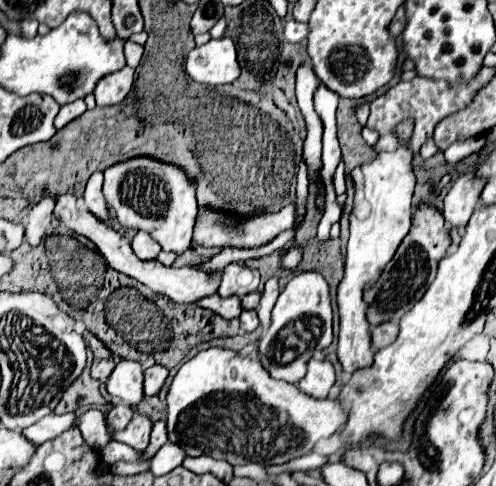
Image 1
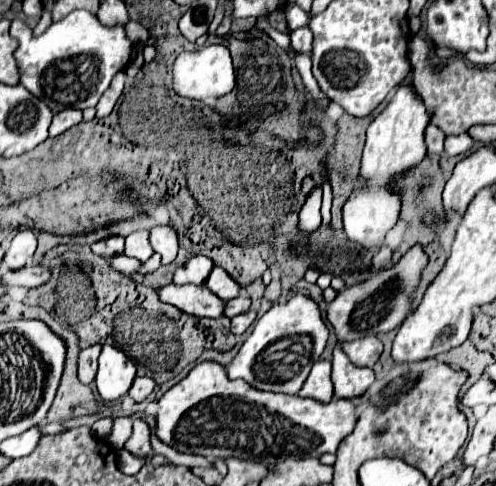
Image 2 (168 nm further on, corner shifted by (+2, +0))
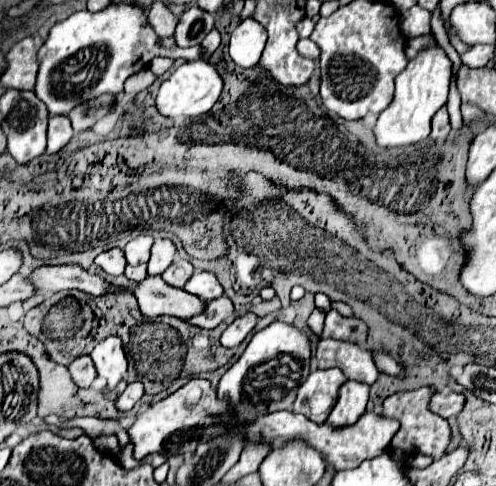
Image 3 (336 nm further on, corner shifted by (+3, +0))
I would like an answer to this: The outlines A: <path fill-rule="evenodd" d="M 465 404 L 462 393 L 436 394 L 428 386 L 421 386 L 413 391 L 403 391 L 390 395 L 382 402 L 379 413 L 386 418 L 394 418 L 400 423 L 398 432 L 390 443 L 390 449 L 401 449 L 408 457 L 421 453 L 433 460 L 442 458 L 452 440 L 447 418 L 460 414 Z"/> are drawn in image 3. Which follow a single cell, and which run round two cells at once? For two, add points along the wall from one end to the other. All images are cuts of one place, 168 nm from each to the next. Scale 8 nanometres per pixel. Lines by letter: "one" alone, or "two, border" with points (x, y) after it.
A: two, border (434, 393), (430, 397), (427, 406), (434, 413), (446, 419)

